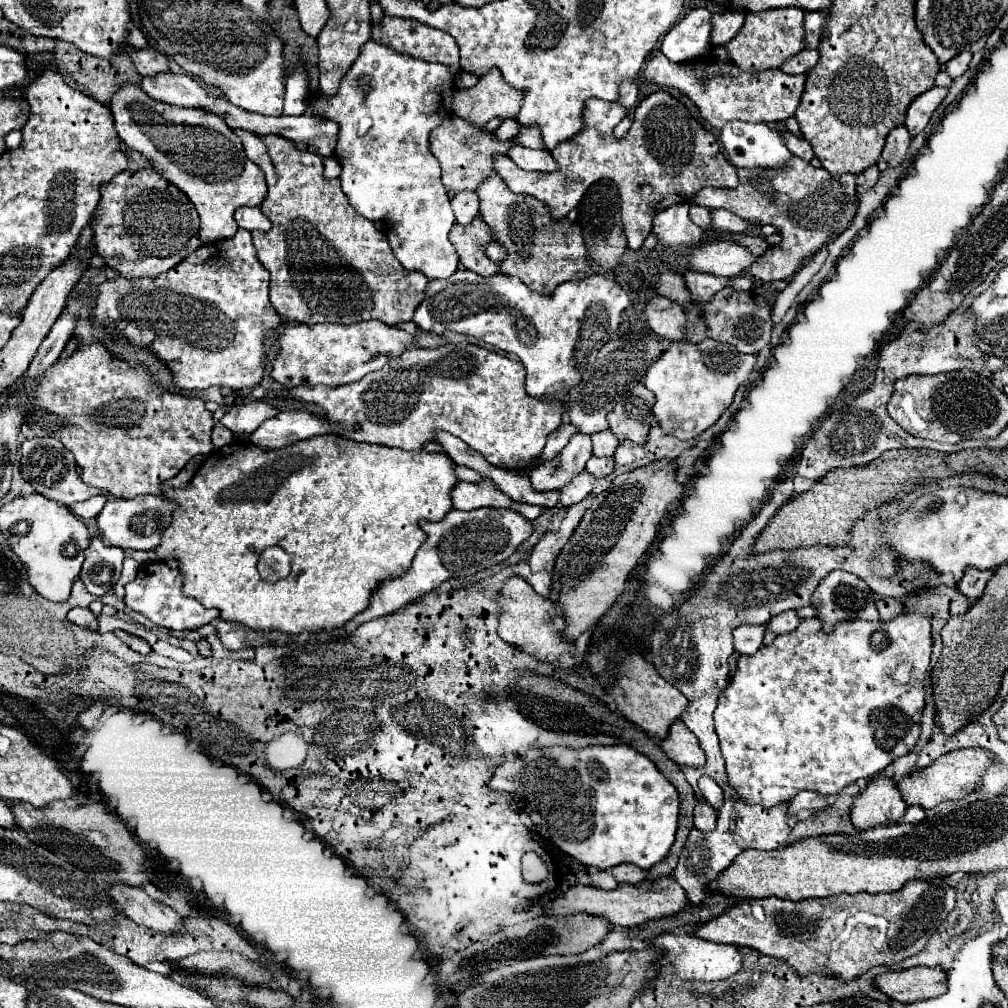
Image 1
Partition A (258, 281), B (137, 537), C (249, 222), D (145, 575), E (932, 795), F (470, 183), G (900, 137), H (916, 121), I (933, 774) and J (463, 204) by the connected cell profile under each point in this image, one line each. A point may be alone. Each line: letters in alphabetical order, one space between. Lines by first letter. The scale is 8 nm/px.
A
B
C
D
E I
F
G
H
J

